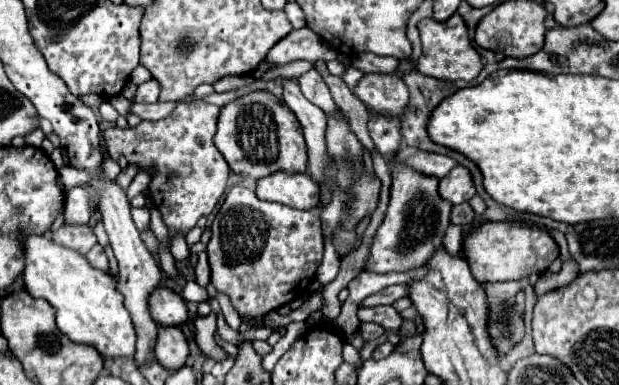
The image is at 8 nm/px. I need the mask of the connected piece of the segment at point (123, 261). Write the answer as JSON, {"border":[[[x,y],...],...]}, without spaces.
{"border":[[[95,180],[95,182],[91,182],[91,188],[97,188],[101,192],[99,208],[103,212],[103,224],[105,224],[107,236],[111,240],[111,248],[115,252],[115,258],[119,262],[117,290],[123,294],[125,308],[129,310],[133,324],[135,324],[135,332],[137,332],[135,362],[139,366],[147,366],[153,360],[153,348],[155,348],[155,340],[157,340],[157,324],[153,322],[151,314],[149,314],[149,296],[161,284],[163,274],[161,274],[161,268],[159,268],[155,256],[151,256],[151,252],[147,250],[147,246],[139,238],[139,230],[135,228],[131,214],[129,214],[131,204],[129,204],[127,194],[111,180]]]}

